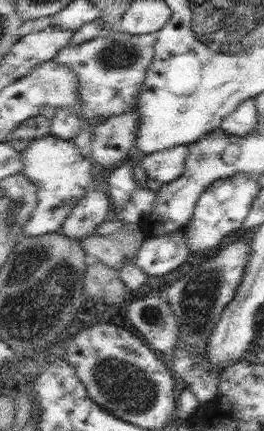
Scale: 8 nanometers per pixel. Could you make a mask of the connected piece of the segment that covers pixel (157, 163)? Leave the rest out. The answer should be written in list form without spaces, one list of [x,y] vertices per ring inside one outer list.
[[[182,144],[164,151],[150,153],[142,160],[142,165],[144,170],[148,171],[148,176],[171,183],[186,172],[188,158],[190,158],[190,145]]]

